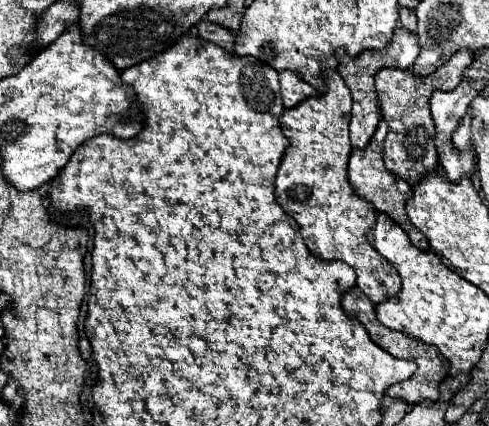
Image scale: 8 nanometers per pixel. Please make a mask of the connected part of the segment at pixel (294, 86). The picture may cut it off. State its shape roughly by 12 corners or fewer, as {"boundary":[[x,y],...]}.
{"boundary":[[281,71],[281,97],[285,107],[317,95],[309,83],[291,71]]}

